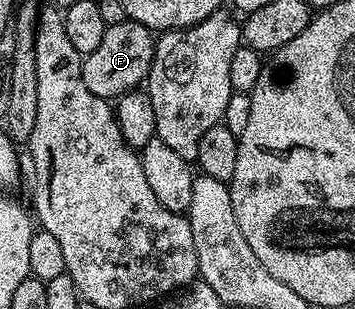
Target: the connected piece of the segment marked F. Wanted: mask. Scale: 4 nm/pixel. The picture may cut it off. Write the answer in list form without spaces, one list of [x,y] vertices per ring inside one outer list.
[[[127,19],[123,23],[106,25],[99,47],[84,54],[81,62],[83,83],[87,83],[87,91],[91,91],[91,95],[116,99],[144,86],[151,71],[156,46],[154,30],[148,29],[143,23]]]

